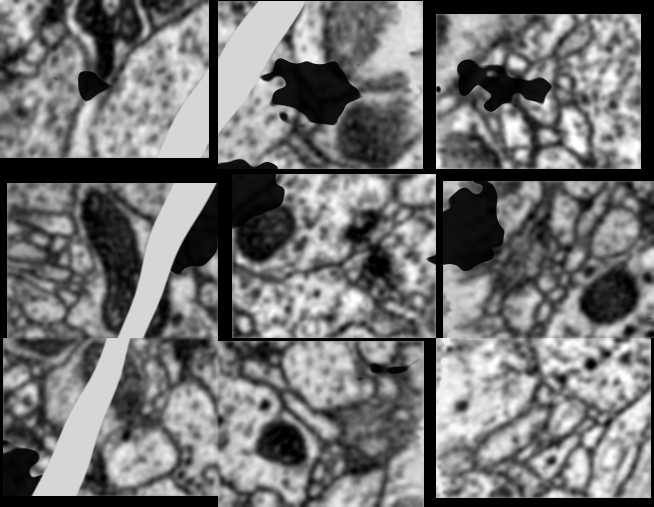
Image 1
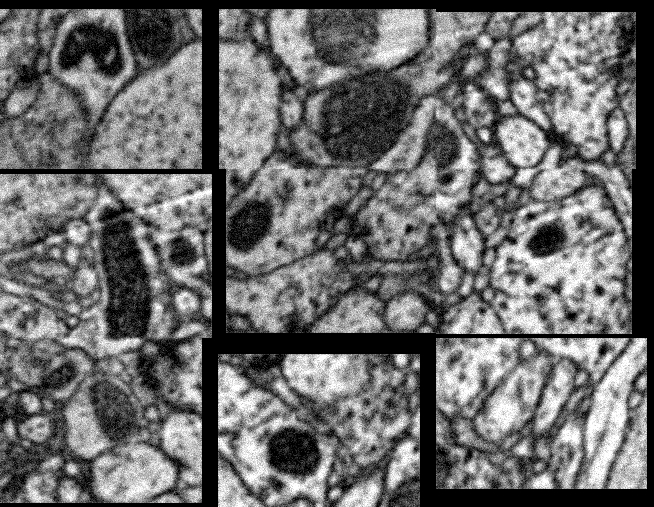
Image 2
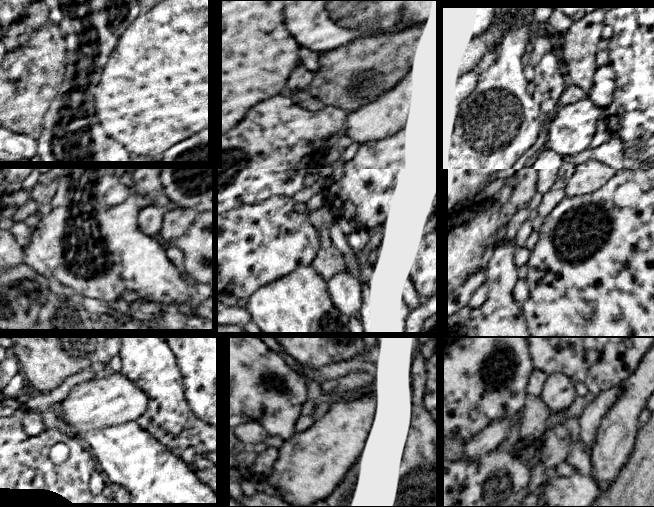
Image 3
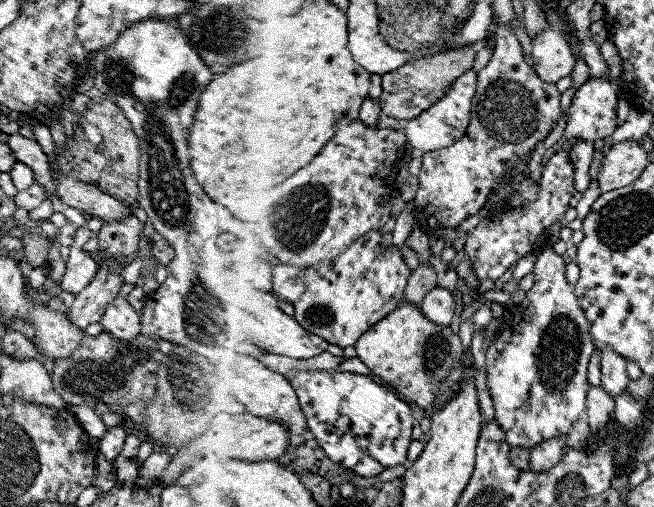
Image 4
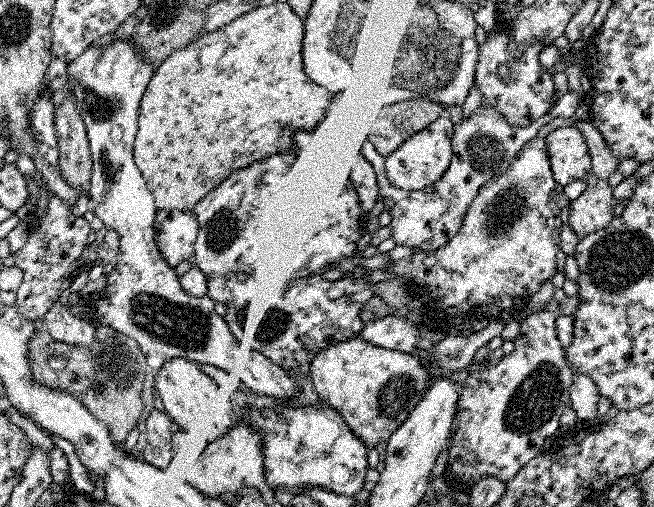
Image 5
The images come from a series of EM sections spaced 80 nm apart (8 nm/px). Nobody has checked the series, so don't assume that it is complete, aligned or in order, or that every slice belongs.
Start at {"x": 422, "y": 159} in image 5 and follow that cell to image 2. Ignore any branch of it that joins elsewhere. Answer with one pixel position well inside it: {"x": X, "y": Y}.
{"x": 400, "y": 161}

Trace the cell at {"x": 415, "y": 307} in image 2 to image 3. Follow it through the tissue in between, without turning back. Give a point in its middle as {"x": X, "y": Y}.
{"x": 344, "y": 292}

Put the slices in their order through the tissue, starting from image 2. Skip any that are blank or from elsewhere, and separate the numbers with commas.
2, 1, 3, 4, 5

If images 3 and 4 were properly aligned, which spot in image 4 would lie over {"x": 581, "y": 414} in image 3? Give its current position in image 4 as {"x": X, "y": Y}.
{"x": 641, "y": 408}

